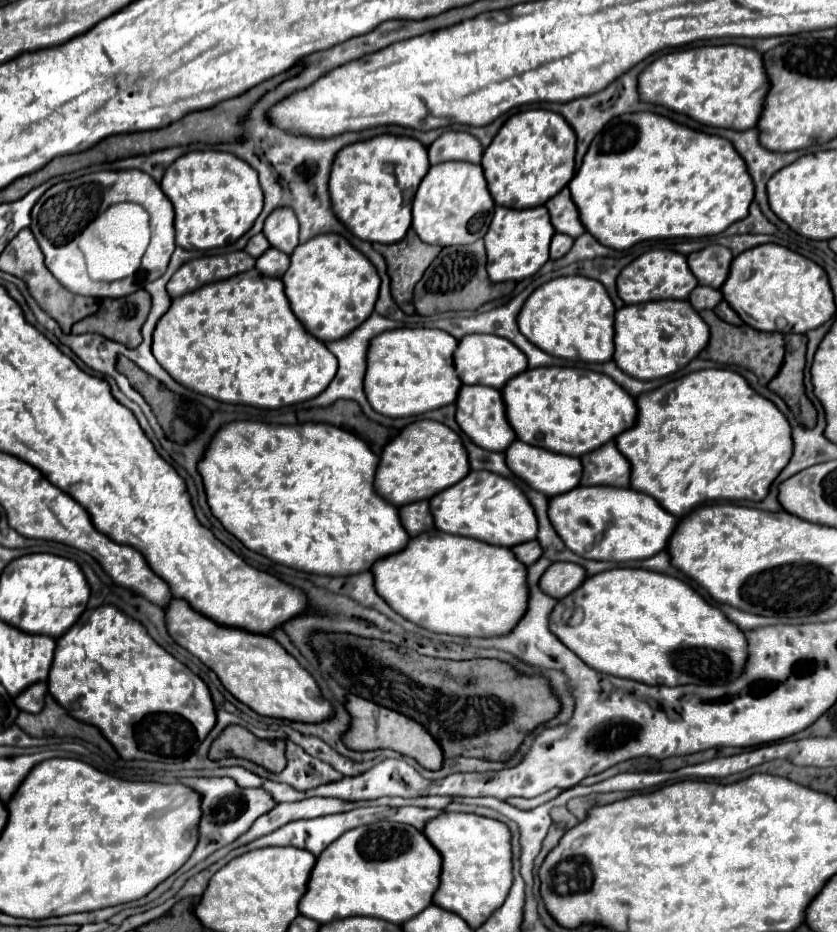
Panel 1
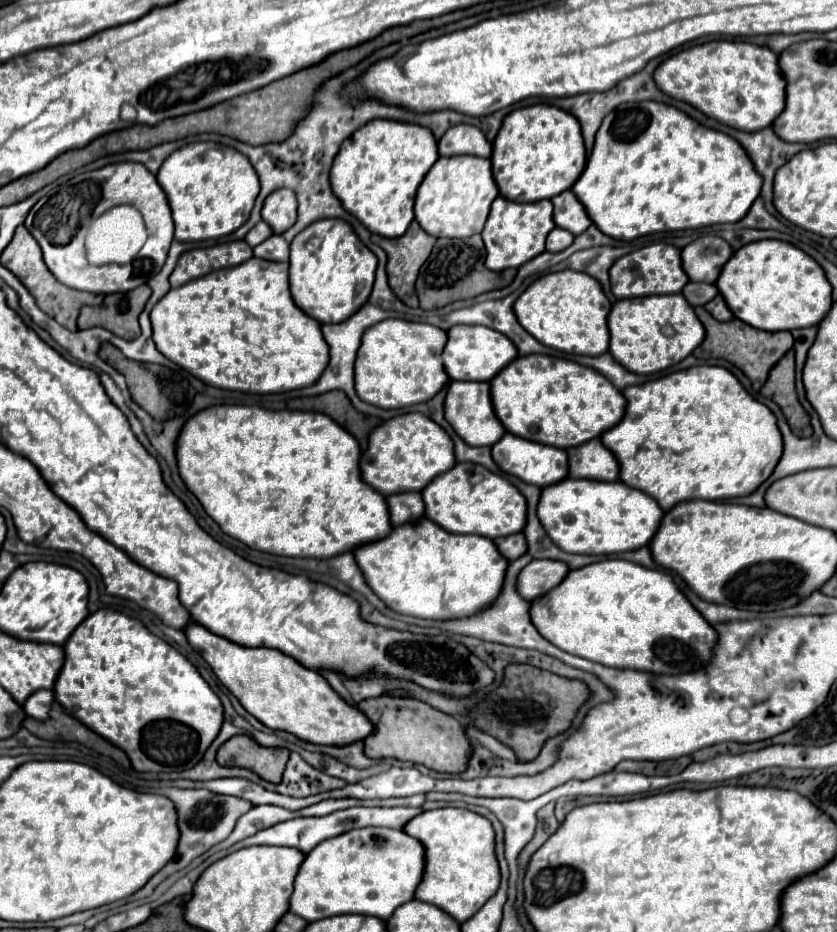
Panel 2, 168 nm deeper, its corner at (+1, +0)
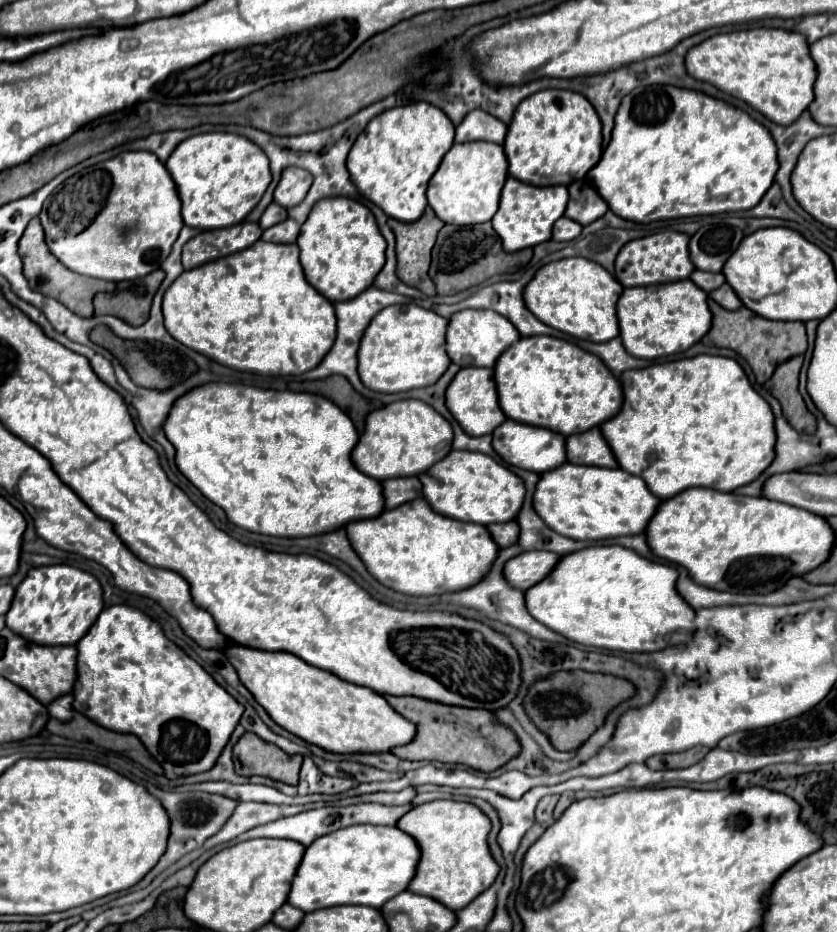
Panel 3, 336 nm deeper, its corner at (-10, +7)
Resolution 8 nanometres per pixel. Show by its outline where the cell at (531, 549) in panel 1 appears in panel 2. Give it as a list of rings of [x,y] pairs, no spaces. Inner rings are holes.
[[[521,532],[513,534],[513,536],[501,536],[501,540],[493,540],[497,550],[501,552],[501,556],[505,556],[507,560],[515,560],[517,556],[527,552],[527,544],[525,544],[525,536],[521,536]]]

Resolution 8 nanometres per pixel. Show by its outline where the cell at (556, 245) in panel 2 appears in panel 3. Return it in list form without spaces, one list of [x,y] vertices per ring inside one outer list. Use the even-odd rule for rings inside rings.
[[[562,217],[556,221],[554,225],[554,231],[552,231],[552,239],[554,241],[572,241],[580,235],[582,231],[582,225],[576,223],[576,221],[570,221],[568,217]]]

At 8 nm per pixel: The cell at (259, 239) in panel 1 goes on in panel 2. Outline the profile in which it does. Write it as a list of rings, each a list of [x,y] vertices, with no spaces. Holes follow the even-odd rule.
[[[261,220],[257,226],[253,226],[253,228],[249,230],[249,234],[245,236],[245,242],[253,248],[253,246],[261,244],[263,240],[267,240],[271,234],[273,234],[273,230],[269,228],[269,224],[265,224],[265,220]]]

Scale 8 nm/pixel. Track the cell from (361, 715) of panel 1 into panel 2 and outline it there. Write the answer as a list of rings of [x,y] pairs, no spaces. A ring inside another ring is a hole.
[[[379,696],[367,698],[357,708],[375,724],[375,732],[365,738],[365,754],[369,758],[397,758],[403,762],[427,762],[423,766],[435,772],[461,774],[473,754],[473,746],[465,734],[465,728],[453,716],[431,708],[415,698]]]

